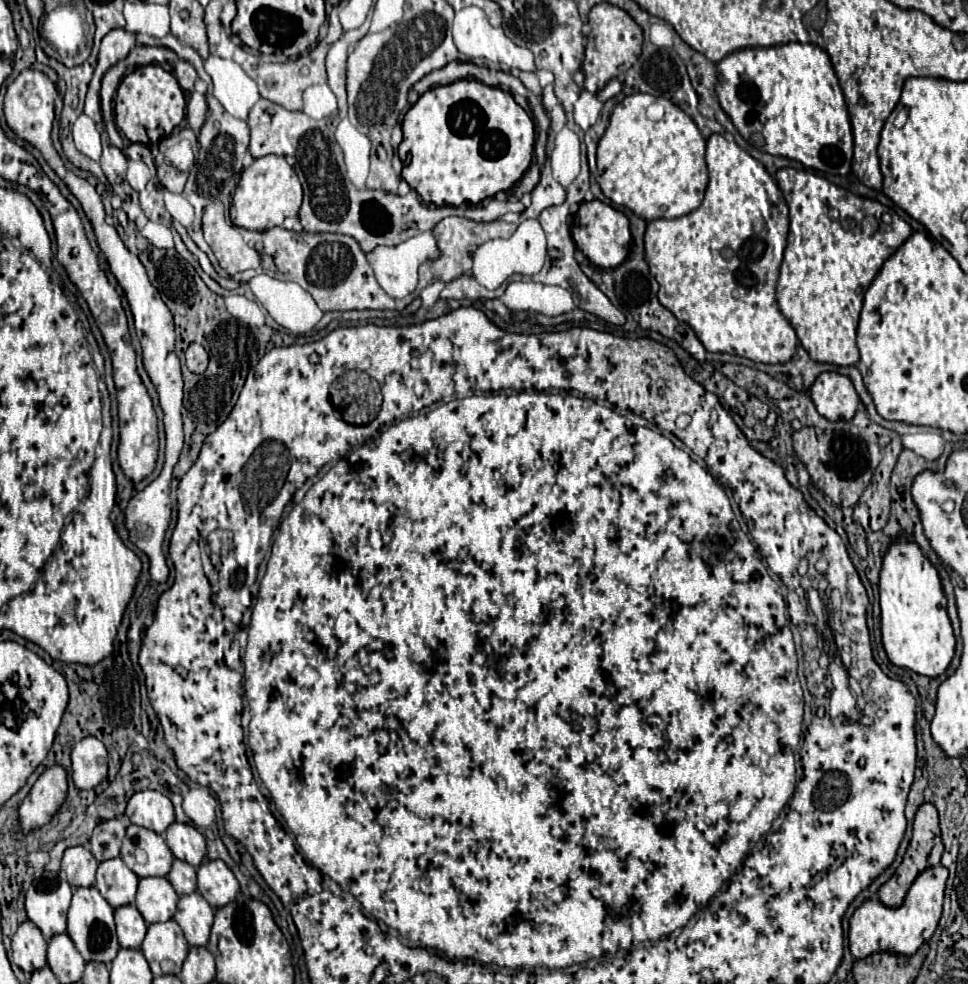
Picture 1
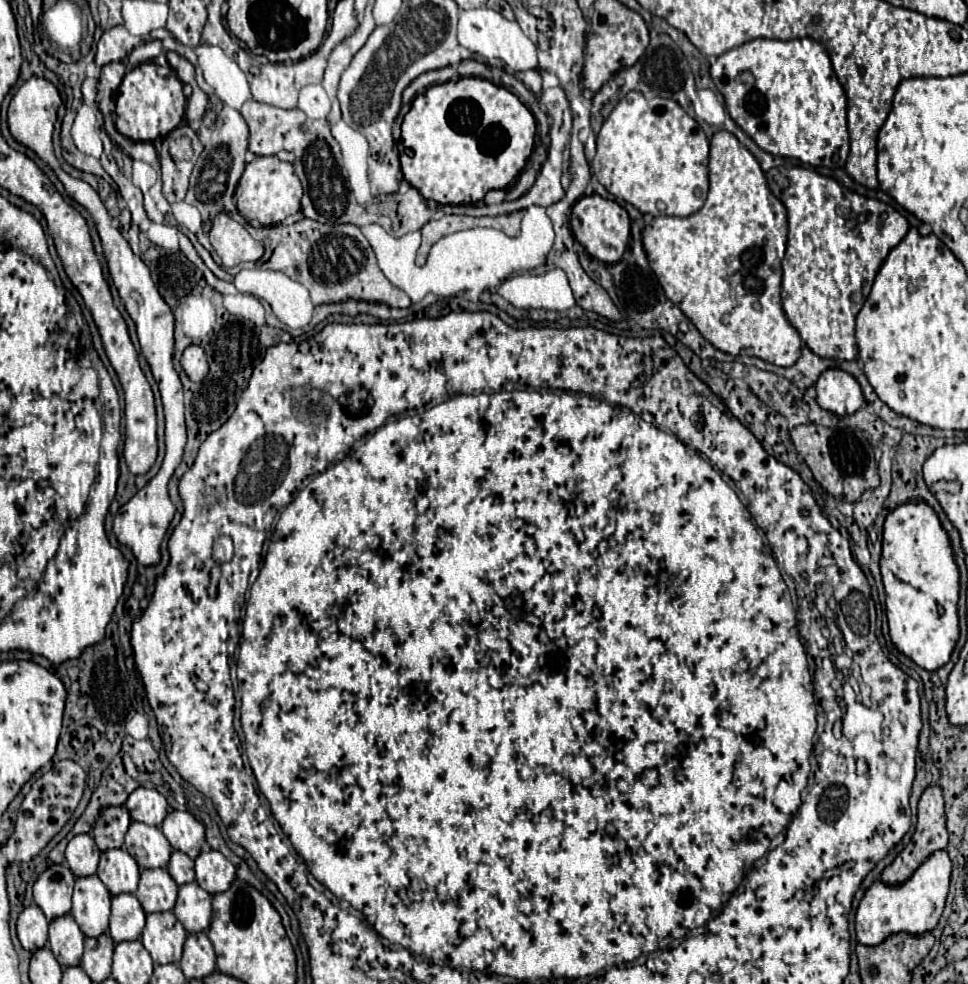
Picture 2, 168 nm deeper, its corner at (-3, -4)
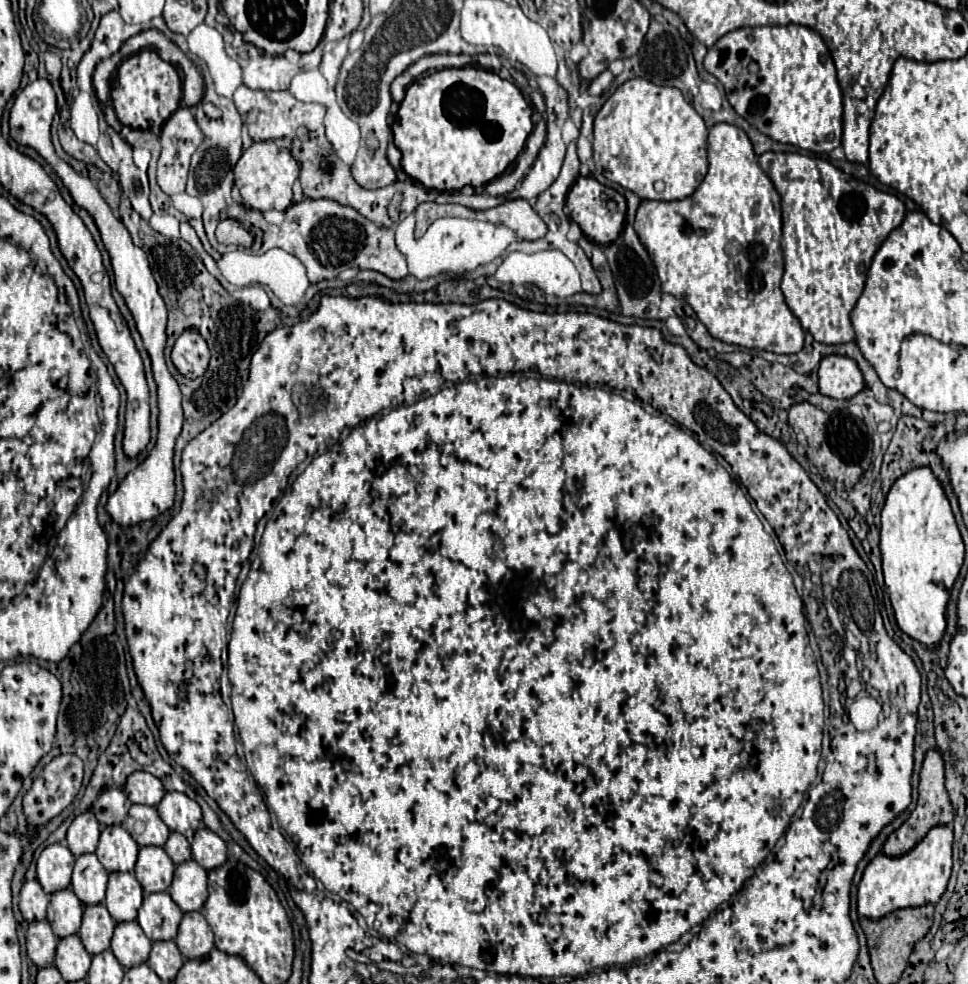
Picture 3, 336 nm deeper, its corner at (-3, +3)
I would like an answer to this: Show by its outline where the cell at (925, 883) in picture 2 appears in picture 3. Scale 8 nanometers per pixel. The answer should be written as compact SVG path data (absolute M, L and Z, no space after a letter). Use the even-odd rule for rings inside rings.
M932 828L926 838L910 852L898 858L878 854L864 870L858 884L858 914L868 920L880 920L898 908L918 908L922 904L936 904L950 878L952 870L952 828Z

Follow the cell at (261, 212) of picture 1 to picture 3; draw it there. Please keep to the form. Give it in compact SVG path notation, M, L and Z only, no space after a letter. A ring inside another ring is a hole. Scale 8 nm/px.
M254 142L248 150L244 150L234 168L234 178L242 196L242 204L260 212L266 212L270 208L286 210L292 204L292 186L298 180L298 172L300 166L292 158L290 150L280 150L274 142Z

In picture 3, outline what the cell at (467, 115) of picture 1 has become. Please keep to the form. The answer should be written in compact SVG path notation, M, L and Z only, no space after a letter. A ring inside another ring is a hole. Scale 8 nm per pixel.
M444 68L444 70L438 70L438 72L432 72L428 76L424 76L422 80L414 82L408 90L406 90L406 96L404 100L400 102L400 110L398 110L398 118L392 126L394 130L394 142L396 146L402 150L402 168L406 170L406 174L410 174L416 182L420 182L422 186L426 186L428 190L440 190L440 192L454 192L454 190L462 190L462 188L480 188L480 186L486 186L488 182L492 182L494 178L498 178L516 158L518 154L522 152L530 132L532 132L532 108L530 104L524 100L522 92L508 80L502 80L498 74L494 72L488 72L488 70L482 70L482 68Z

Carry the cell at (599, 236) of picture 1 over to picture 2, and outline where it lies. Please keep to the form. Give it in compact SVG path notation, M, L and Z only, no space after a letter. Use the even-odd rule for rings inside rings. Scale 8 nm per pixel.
M584 195L582 199L578 199L572 207L572 217L570 217L570 227L572 233L576 237L576 241L598 261L612 265L616 263L626 247L628 247L628 239L630 239L630 219L624 207L620 207L616 201L610 199L602 199L600 195Z

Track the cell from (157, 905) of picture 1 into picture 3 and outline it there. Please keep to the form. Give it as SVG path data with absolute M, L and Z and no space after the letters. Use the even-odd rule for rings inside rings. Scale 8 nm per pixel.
M154 846L140 848L136 862L136 880L140 882L146 894L166 892L172 884L172 876L174 876L174 864L166 856L164 848Z

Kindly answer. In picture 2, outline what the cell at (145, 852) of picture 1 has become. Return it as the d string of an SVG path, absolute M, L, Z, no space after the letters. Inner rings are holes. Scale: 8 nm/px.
M140 821L130 823L124 847L142 869L166 867L172 853L172 847L164 833L158 827Z

